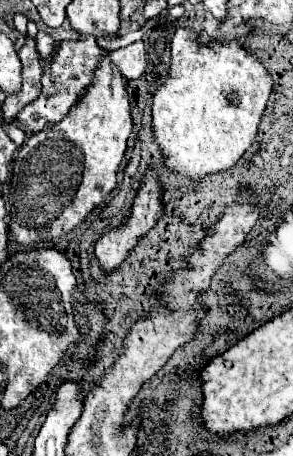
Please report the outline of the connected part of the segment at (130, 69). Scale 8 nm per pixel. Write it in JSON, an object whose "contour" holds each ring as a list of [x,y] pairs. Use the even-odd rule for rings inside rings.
{"contour":[[[138,40],[134,44],[128,44],[124,48],[110,52],[110,60],[120,68],[120,74],[126,80],[134,80],[134,78],[142,76],[146,70],[146,64],[148,64],[146,46],[142,40]]]}

